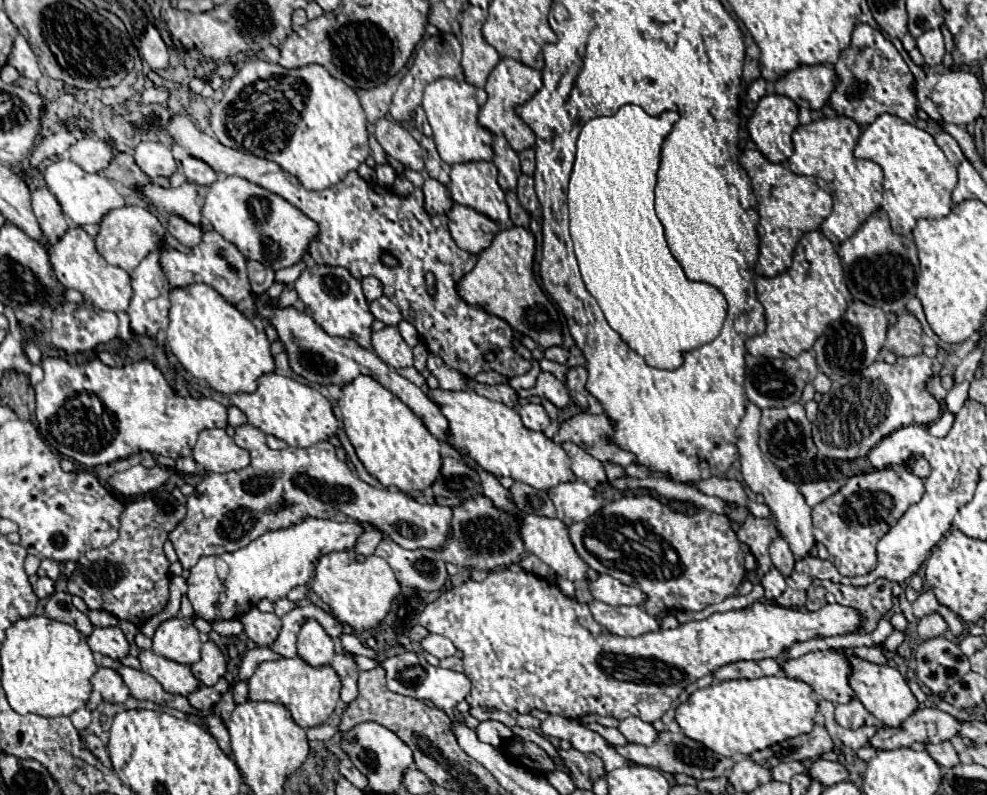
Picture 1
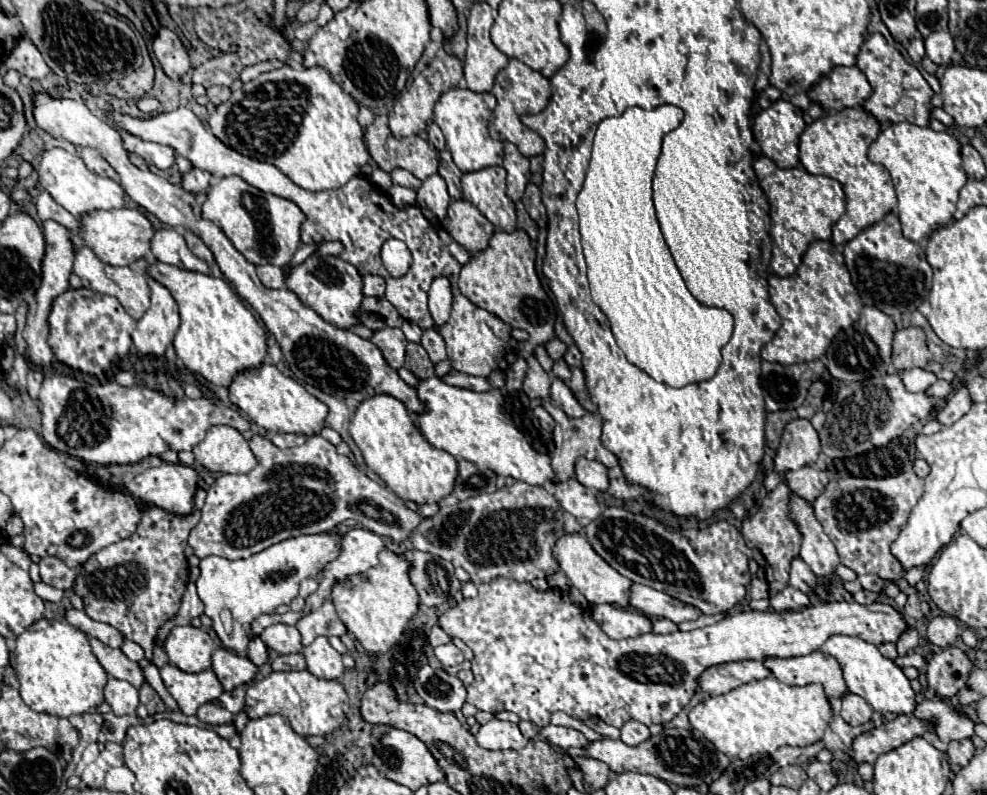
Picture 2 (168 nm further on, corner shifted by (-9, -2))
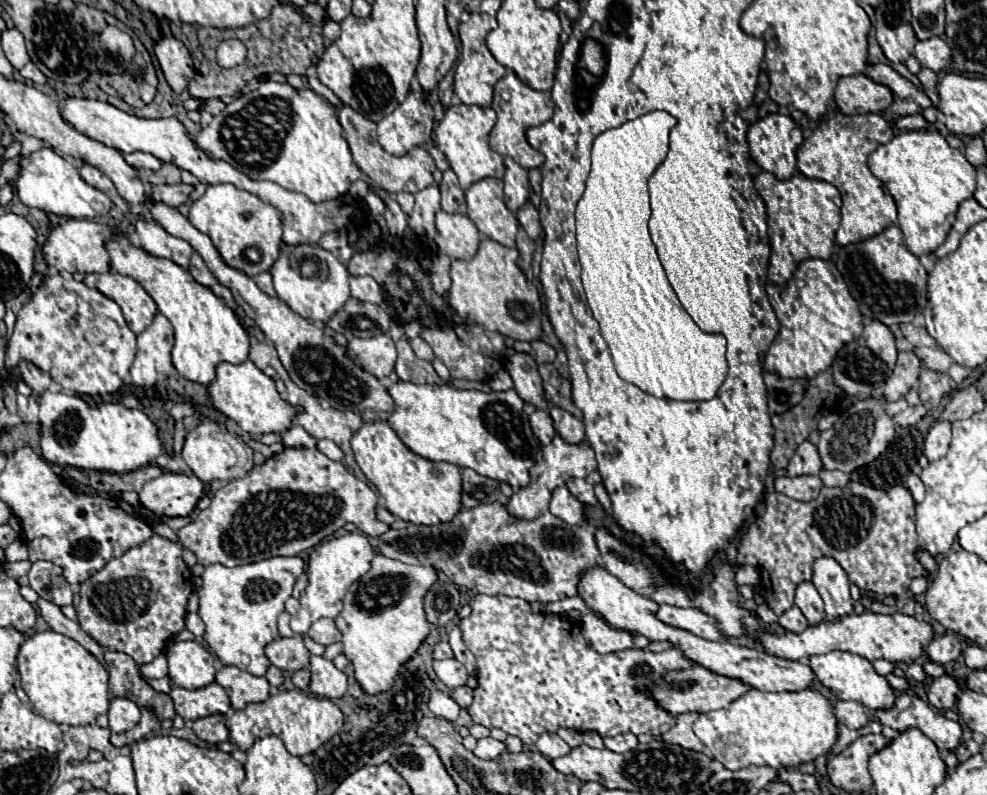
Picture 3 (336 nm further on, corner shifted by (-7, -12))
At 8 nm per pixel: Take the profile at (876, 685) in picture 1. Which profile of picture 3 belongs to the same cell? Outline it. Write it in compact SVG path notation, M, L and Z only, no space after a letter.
M829 651L825 655L813 655L809 659L809 665L815 673L815 679L825 689L829 689L837 699L857 701L871 711L879 707L891 707L891 703L895 703L895 691L891 689L891 685L885 681L885 677L875 675L875 669L871 667L871 663L859 655L853 655L847 651Z

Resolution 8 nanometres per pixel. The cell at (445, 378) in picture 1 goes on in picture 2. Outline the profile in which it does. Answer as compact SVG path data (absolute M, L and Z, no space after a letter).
M435 329L423 331L421 345L425 347L425 351L429 353L429 357L431 357L431 361L433 361L433 363L439 363L439 361L447 359L447 353L445 353L445 343L443 343L441 335L439 335Z

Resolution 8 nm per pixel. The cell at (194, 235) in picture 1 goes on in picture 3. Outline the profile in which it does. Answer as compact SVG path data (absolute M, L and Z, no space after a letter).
M199 253L191 255L191 263L189 263L189 273L193 275L193 279L205 287L213 287L217 283L215 275L209 271L209 267L205 265L205 261L201 259Z

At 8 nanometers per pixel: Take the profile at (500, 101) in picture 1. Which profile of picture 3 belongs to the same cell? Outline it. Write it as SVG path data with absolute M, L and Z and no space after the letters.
M507 71L507 75L498 81L494 87L493 109L497 113L497 123L491 131L491 149L503 157L507 155L507 157L515 159L525 169L541 167L545 157L543 157L543 153L535 151L527 143L525 131L533 125L541 125L547 119L551 119L553 109L555 109L551 95L547 91L535 91L535 89L527 87L513 71Z

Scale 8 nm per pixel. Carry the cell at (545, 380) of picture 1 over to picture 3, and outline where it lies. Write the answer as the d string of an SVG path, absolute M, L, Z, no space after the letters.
M553 407L551 417L555 421L555 429L561 439L565 439L567 443L583 443L585 441L583 423L579 419L575 419L571 413L567 413L559 407Z

